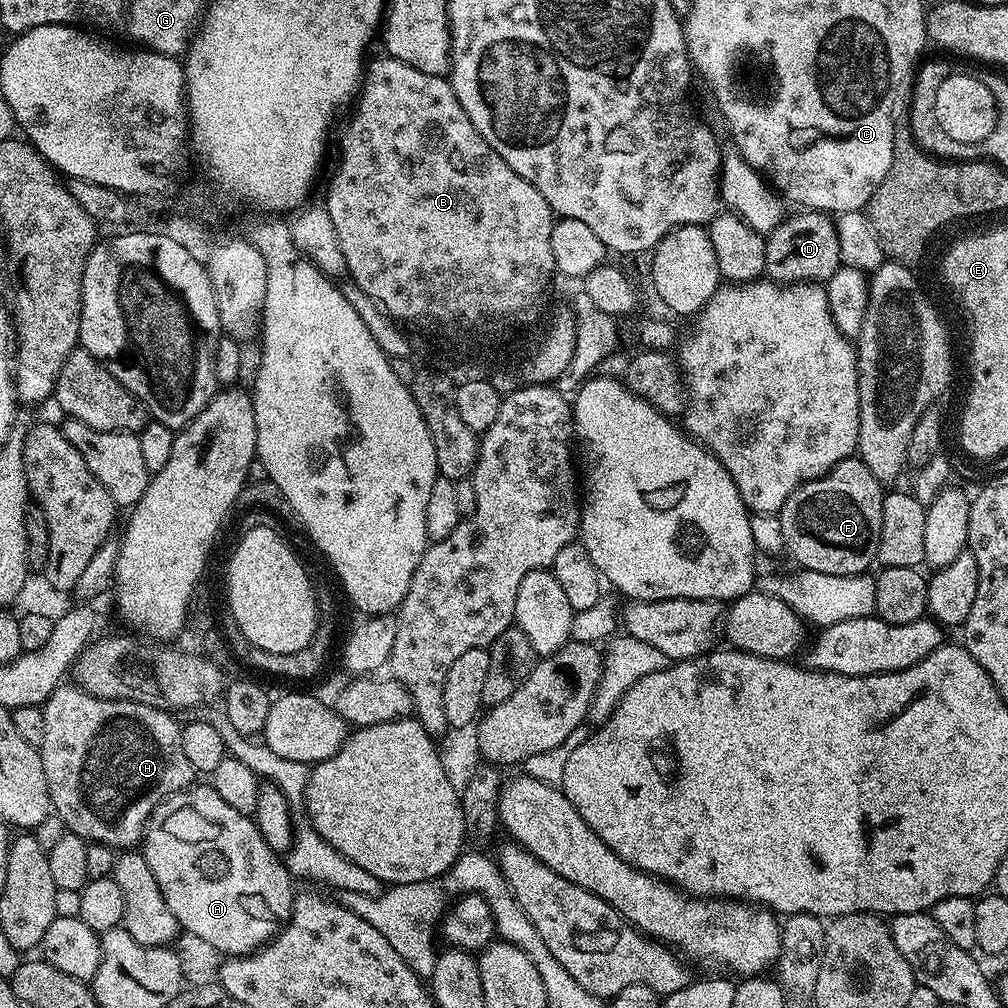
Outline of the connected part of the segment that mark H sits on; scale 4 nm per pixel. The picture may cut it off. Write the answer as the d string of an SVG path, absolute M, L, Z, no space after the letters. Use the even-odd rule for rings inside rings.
M65 682L59 688L56 688L54 694L50 694L50 698L42 707L46 718L46 731L44 731L38 751L42 758L42 770L46 770L46 786L52 799L52 812L60 816L67 831L78 834L84 840L94 844L105 844L113 848L113 850L135 849L143 841L144 828L148 825L148 820L152 817L153 810L160 804L161 800L171 796L173 792L182 792L185 788L192 787L197 779L197 770L190 764L182 748L181 725L179 723L176 724L175 718L177 717L171 711L164 711L160 708L134 701L104 700L101 697L91 696L90 693L84 692L83 688L72 682ZM118 804L120 804L120 810L124 810L124 812L120 812L124 816L116 818L116 820L106 816L106 814L118 814Z

